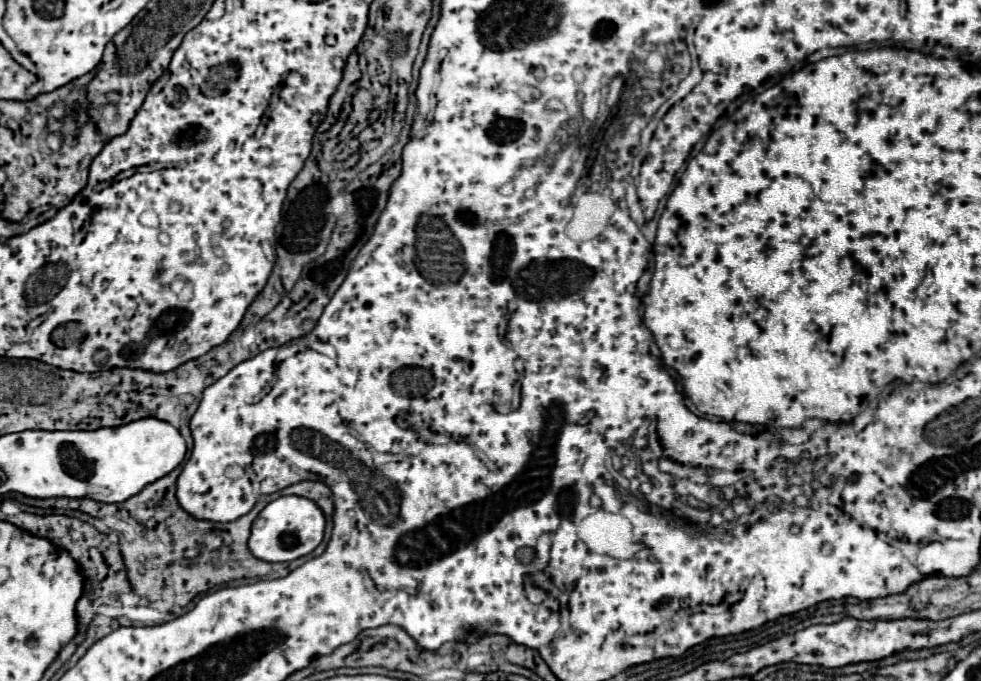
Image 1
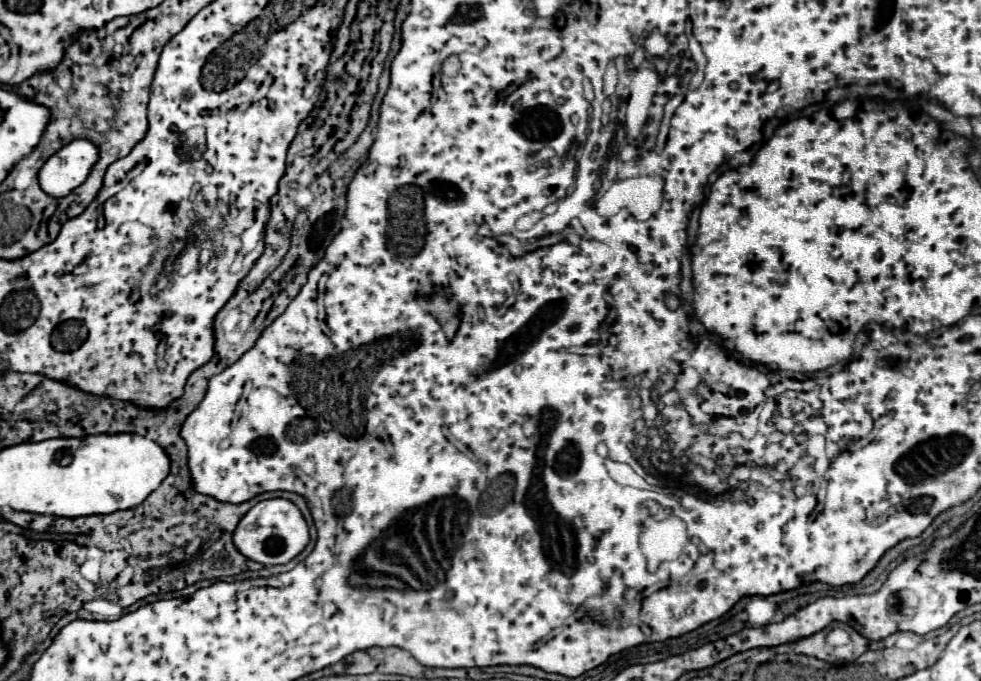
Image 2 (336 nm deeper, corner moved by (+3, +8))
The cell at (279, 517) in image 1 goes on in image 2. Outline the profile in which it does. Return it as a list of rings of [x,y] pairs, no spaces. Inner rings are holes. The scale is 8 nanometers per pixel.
[[[267,499],[251,507],[233,533],[235,547],[247,557],[263,565],[287,563],[297,557],[309,543],[309,527],[295,503],[289,499]]]

